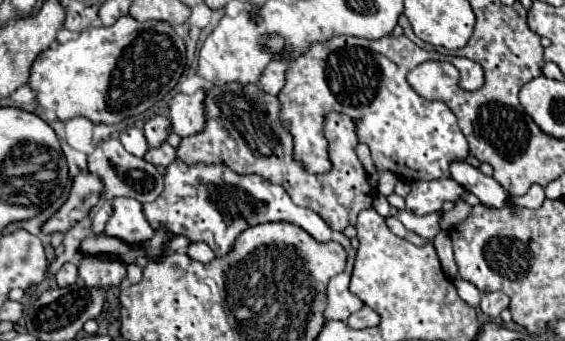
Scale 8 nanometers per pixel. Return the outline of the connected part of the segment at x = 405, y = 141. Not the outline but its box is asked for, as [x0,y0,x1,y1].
[278,35,484,183]

